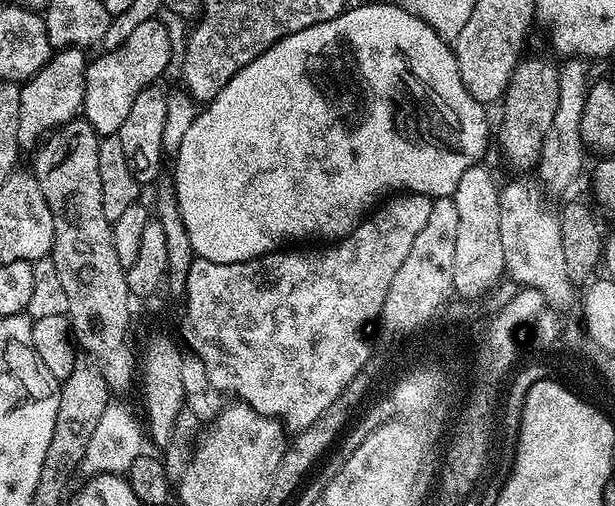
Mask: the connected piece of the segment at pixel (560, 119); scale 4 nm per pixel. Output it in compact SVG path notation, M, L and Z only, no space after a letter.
M579 57L568 58L564 63L567 64L559 67L557 81L557 113L553 117L553 125L549 125L549 133L545 133L545 145L541 145L541 157L537 168L539 179L543 182L542 190L552 191L555 195L569 190L574 185L575 178L583 171L583 155L585 156L585 148L581 141L581 109L585 109L585 97L589 86L586 67L588 64Z

